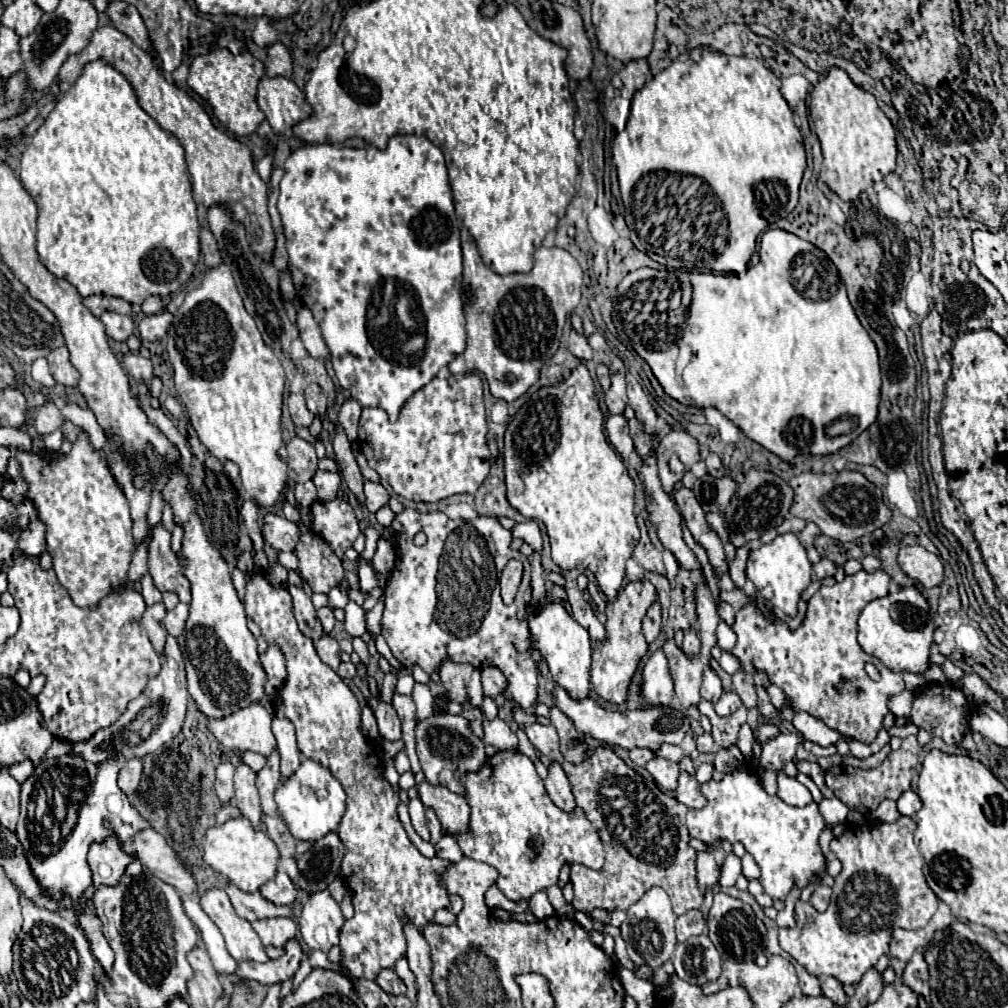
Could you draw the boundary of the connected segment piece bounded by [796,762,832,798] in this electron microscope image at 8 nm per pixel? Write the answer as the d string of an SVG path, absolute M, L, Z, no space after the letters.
M798 762L796 764L798 766L798 770L800 772L804 772L804 774L808 774L814 782L816 782L816 786L822 790L822 794L826 796L826 798L830 798L832 796L832 792L826 788L826 784L824 784L824 776L822 776L822 768L816 764L816 762Z

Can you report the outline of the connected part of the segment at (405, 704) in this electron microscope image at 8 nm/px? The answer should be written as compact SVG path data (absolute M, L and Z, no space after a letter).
M394 692L392 706L396 708L396 712L398 712L400 720L402 720L402 740L405 745L405 752L410 761L411 771L416 774L421 771L415 742L416 706L414 706L410 696L402 696L398 692Z

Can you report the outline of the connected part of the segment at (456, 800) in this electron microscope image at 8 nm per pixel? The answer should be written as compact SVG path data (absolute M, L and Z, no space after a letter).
M428 782L418 784L418 792L420 800L428 808L434 808L448 834L458 836L458 828L466 828L466 820L470 820L470 806L466 804L464 796L458 796L448 788L432 786Z

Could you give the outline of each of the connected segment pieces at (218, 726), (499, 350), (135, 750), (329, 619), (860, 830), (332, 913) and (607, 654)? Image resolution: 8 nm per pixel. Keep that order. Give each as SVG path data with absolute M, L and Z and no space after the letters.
M254 702L222 720L210 720L210 728L218 742L228 750L250 750L268 756L276 748L270 722L272 714L260 702Z
M472 240L462 244L462 252L462 300L468 344L448 368L452 368L452 374L468 370L484 374L494 398L514 402L538 382L544 362L556 354L564 320L580 302L582 268L564 248L540 246L534 252L534 268L528 274L500 276L484 266Z
M168 636L166 642L166 656L160 674L146 684L146 690L142 696L132 700L126 708L126 712L116 720L116 724L108 728L100 728L94 736L82 742L74 742L70 754L82 756L90 764L104 764L106 760L114 760L118 754L124 752L124 758L144 758L146 754L156 752L166 742L170 742L174 736L180 734L184 718L186 718L186 706L188 706L188 690L186 690L186 672L184 672L184 658L180 652L180 646L174 636Z
M328 606L326 608L318 608L318 618L320 618L322 626L324 626L324 632L328 634L334 628L334 622L336 622L332 608L328 608Z
M900 816L892 824L846 822L844 832L830 842L842 870L834 878L828 910L818 912L798 900L794 906L796 926L778 928L782 950L814 976L834 976L842 984L858 984L862 974L888 952L892 928L912 928L912 914L908 914L912 910L908 908L924 908L922 924L926 926L938 908L938 898L922 874L924 860L912 840L914 830L916 822L910 816Z
M328 890L312 894L302 908L302 916L298 918L302 940L308 944L308 948L322 952L328 952L338 944L342 924L344 916L340 906L332 900Z
M650 580L630 582L614 600L606 604L606 640L593 645L591 663L591 683L600 700L610 704L624 704L628 698L630 680L638 668L638 662L648 650L642 634L642 616L656 602L656 588Z

